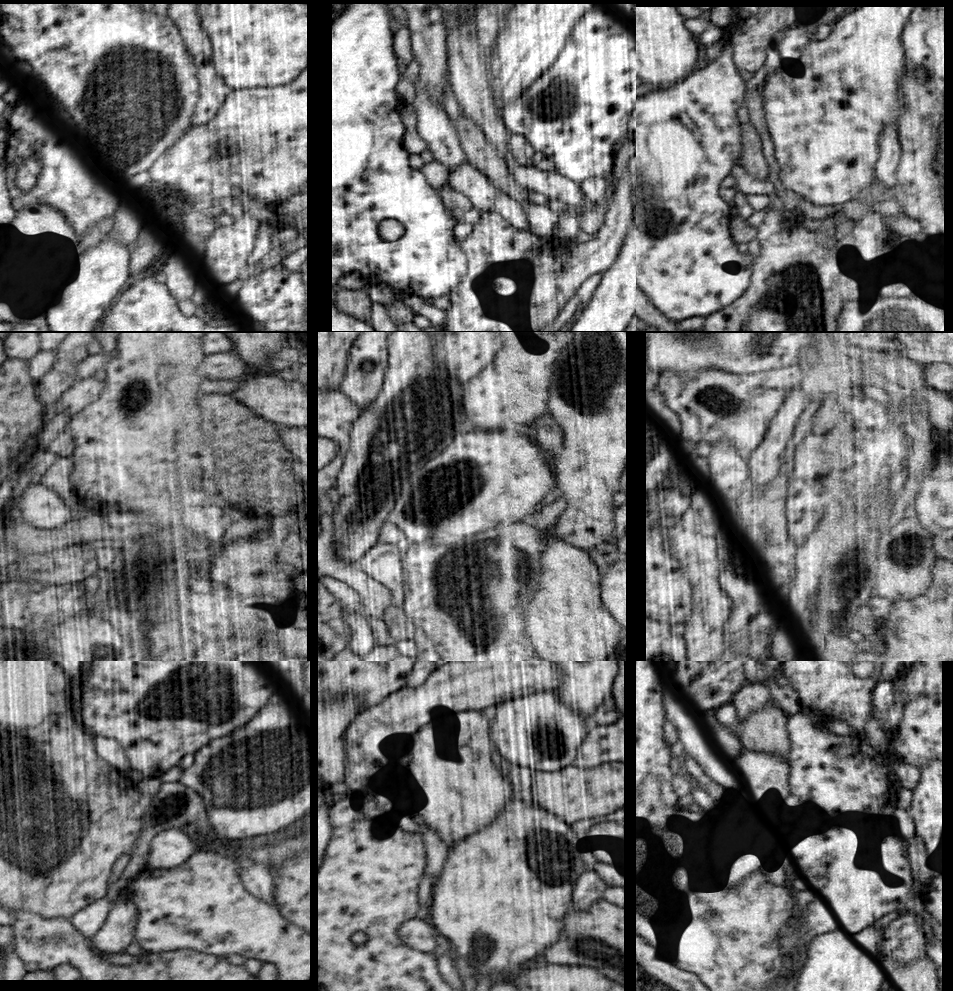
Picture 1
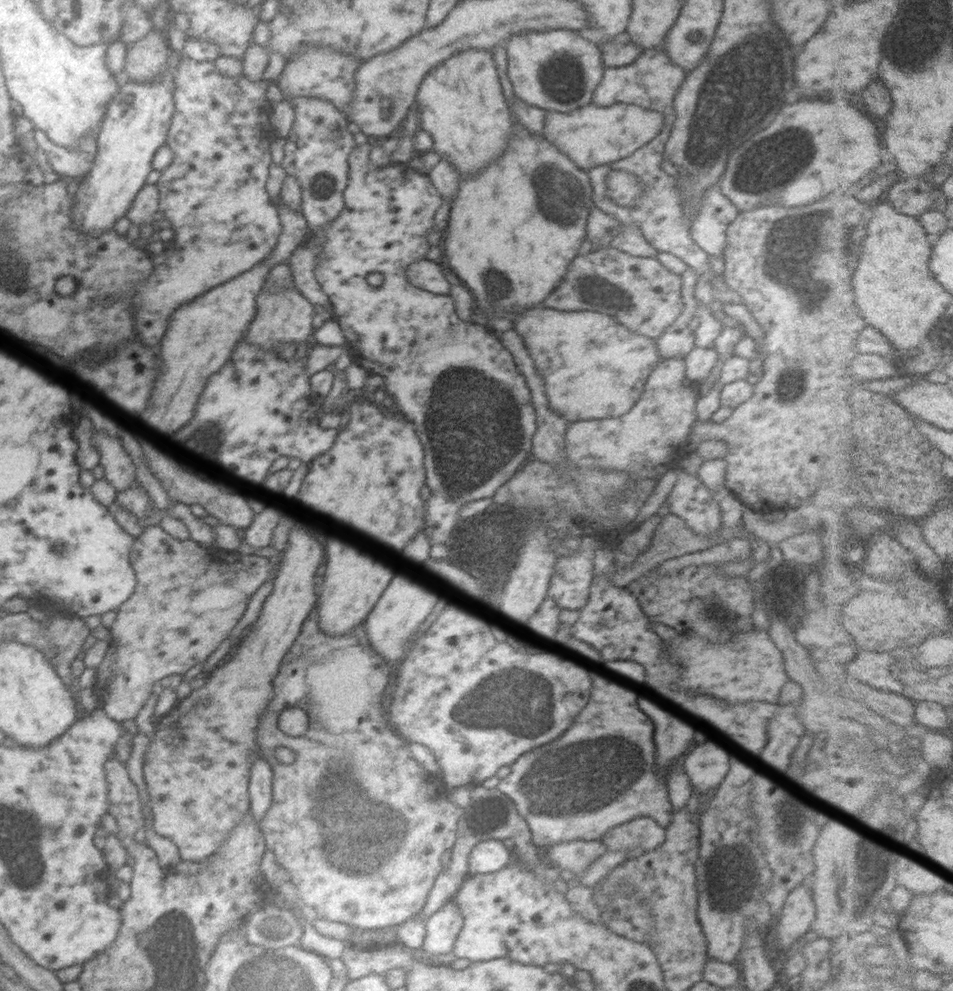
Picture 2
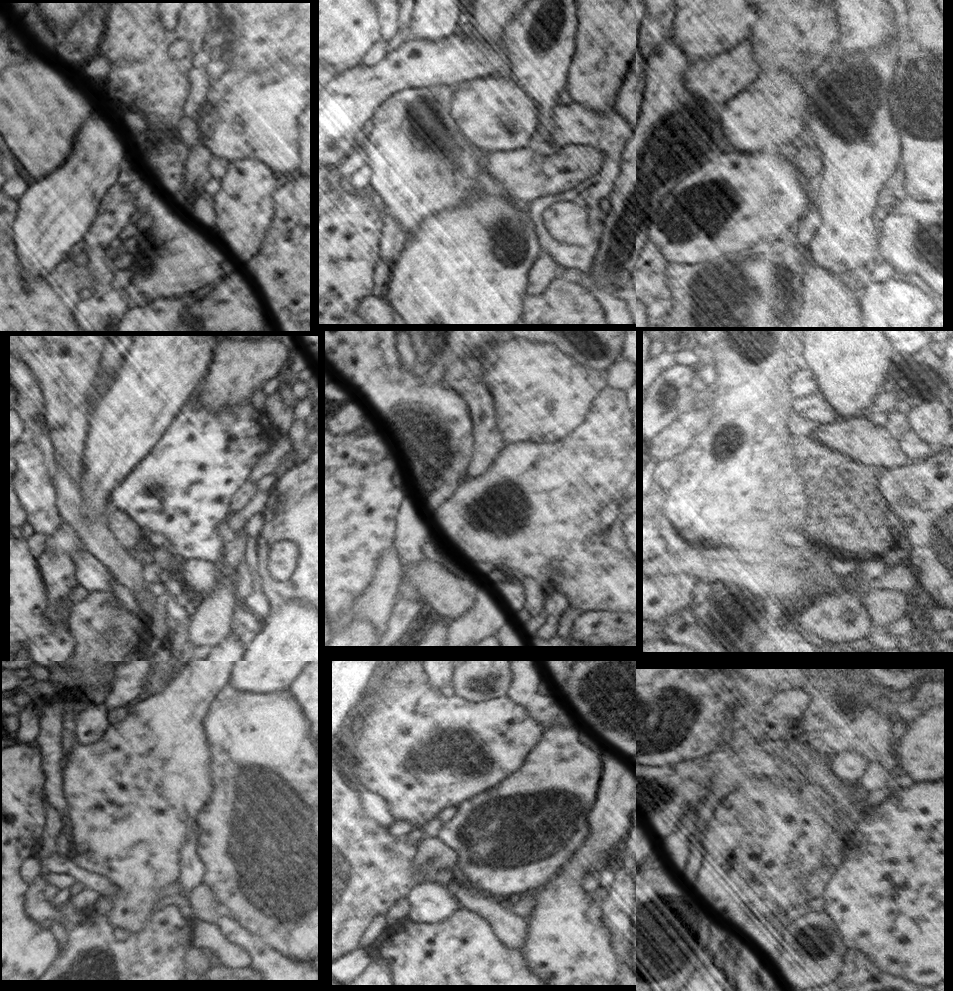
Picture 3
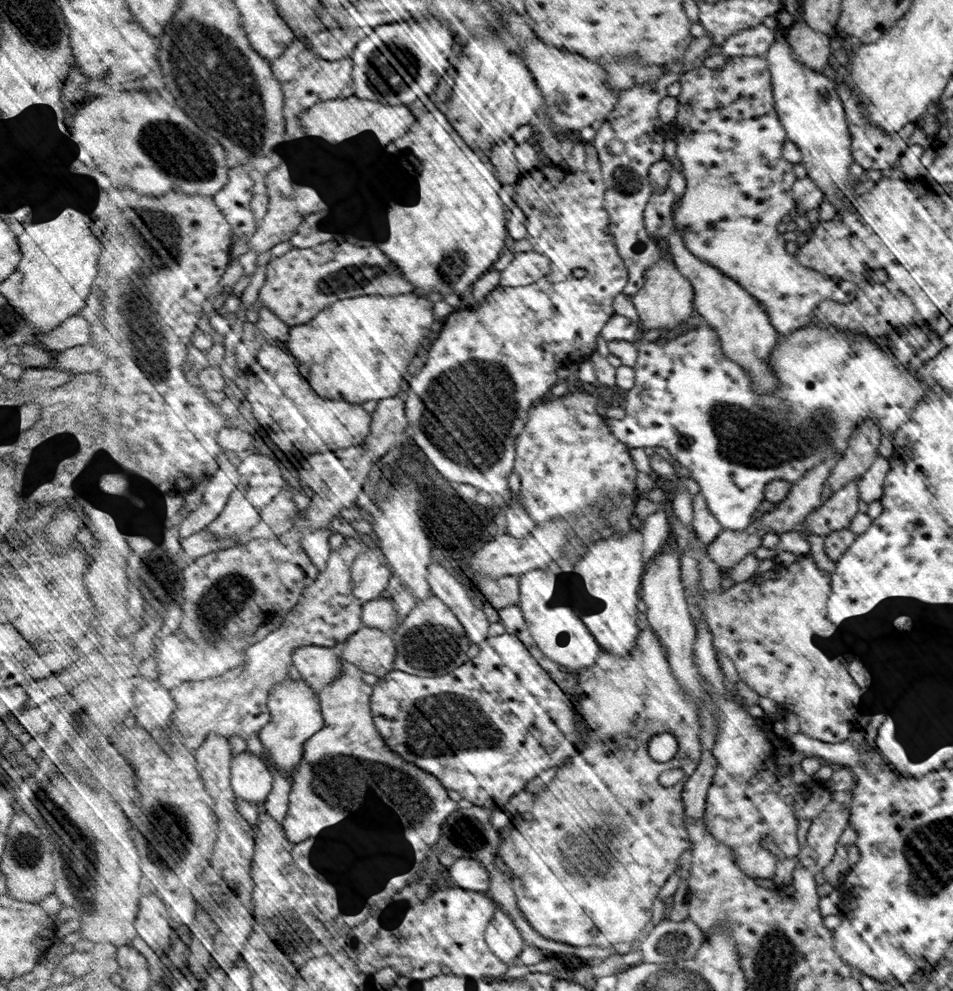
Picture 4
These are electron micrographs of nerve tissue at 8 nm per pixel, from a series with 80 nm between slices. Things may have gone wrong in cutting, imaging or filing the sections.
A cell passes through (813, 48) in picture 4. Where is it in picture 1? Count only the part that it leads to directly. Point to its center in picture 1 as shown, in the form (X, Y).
(765, 730)

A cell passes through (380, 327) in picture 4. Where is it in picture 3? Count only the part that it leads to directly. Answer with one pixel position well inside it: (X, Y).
(542, 395)

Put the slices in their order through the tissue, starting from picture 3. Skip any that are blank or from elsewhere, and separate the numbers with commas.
3, 1, 2, 4

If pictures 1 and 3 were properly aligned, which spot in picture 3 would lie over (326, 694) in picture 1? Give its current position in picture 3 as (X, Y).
(276, 76)

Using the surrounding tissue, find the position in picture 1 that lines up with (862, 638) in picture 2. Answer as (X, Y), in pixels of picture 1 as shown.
(210, 635)

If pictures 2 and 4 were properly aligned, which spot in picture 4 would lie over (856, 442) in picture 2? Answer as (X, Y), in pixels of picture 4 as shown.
(90, 432)

